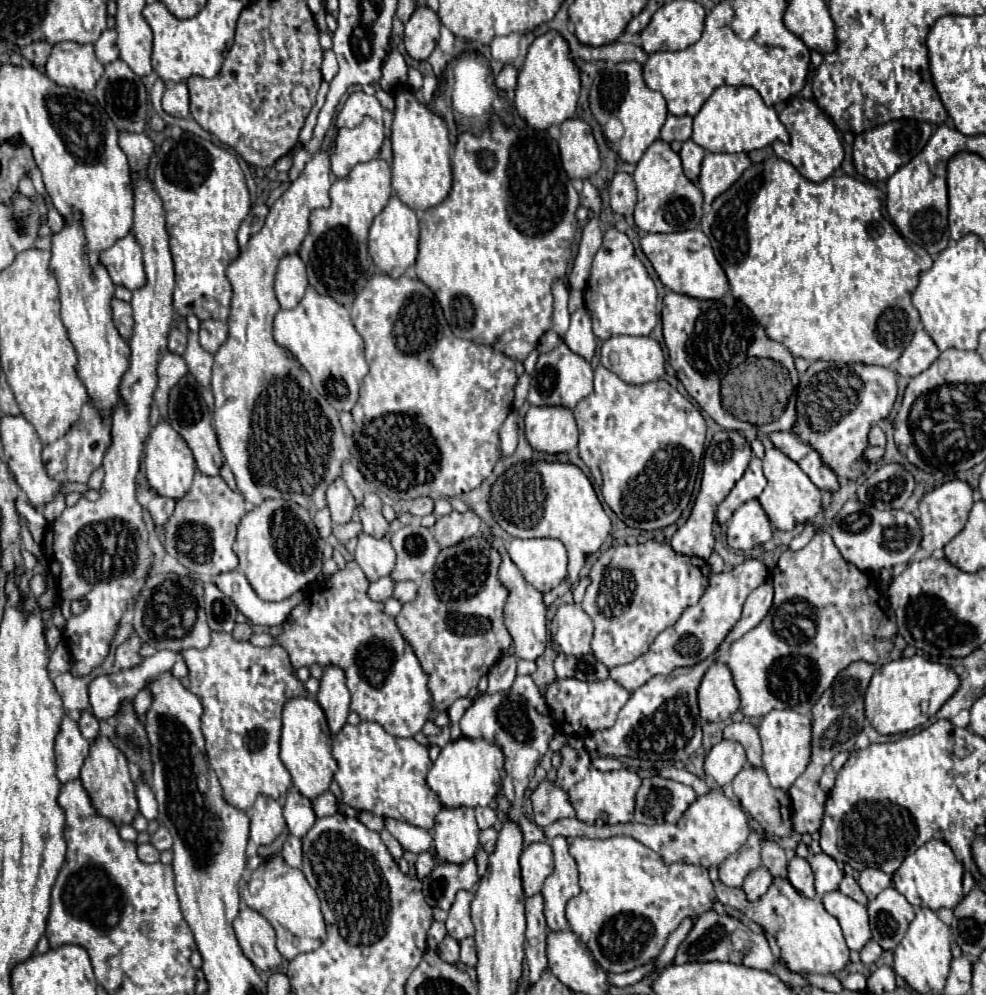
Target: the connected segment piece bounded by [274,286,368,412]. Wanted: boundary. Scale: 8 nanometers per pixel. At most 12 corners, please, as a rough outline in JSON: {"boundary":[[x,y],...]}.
{"boundary":[[312,286],[274,320],[274,340],[350,412],[368,374],[348,308]]}

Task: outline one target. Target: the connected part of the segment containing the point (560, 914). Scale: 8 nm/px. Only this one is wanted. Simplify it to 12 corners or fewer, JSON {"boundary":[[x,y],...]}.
{"boundary":[[564,836],[552,840],[554,872],[546,878],[548,928],[566,930],[566,902],[580,894],[578,868]]}

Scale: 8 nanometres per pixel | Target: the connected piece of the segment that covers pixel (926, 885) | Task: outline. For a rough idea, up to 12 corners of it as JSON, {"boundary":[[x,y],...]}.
{"boundary":[[928,840],[892,874],[912,906],[954,908],[962,862]]}

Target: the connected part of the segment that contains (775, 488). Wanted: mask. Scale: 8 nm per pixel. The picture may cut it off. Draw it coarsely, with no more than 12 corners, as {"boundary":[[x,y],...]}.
{"boundary":[[766,448],[760,504],[778,530],[812,524],[822,490]]}

